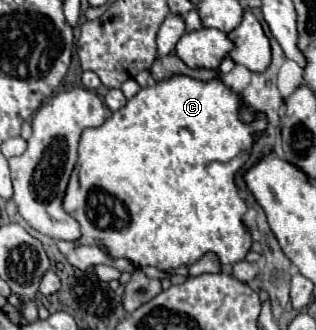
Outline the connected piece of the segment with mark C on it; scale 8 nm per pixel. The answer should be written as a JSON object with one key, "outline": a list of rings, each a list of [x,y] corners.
{"outline":[[[174,75],[166,81],[158,81],[152,87],[144,87],[140,89],[138,95],[134,95],[122,109],[114,111],[100,127],[94,129],[86,129],[80,137],[80,147],[78,147],[78,163],[74,169],[74,175],[70,177],[62,207],[68,215],[72,215],[78,223],[80,223],[80,239],[74,241],[76,245],[94,245],[94,247],[106,247],[106,251],[112,257],[124,257],[128,261],[132,261],[134,267],[158,267],[162,271],[168,269],[178,269],[182,265],[190,267],[196,261],[200,261],[206,253],[214,253],[222,265],[232,265],[236,261],[242,261],[252,245],[250,239],[250,231],[242,225],[242,215],[246,213],[246,203],[238,197],[238,189],[234,183],[234,175],[238,173],[238,169],[246,163],[252,143],[256,139],[256,131],[262,131],[266,127],[266,117],[264,115],[256,115],[252,125],[246,125],[242,121],[238,121],[238,109],[240,109],[240,97],[236,93],[232,93],[228,87],[224,87],[224,83],[220,79],[214,81],[196,81],[190,79],[186,75]]]}

